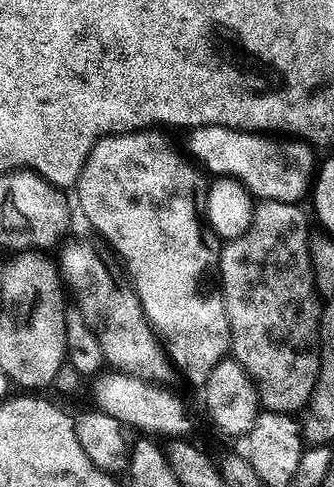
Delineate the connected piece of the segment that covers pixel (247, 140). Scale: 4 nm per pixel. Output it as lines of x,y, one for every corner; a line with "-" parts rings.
215,125
191,129
187,137
190,137
186,141
187,147
190,148
189,156
207,174
214,177
234,177
250,190
255,198
298,203
303,200
301,197
305,193
307,196
316,172
315,150
307,142
279,139
277,136
261,133
245,133
243,129

